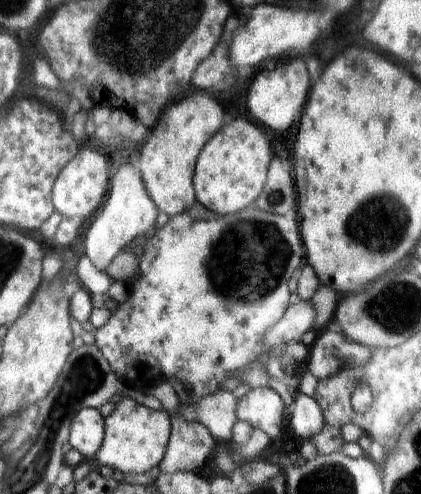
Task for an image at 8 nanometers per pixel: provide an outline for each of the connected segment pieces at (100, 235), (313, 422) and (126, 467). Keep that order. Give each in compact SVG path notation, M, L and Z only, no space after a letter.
M130 163L116 167L116 173L109 184L106 199L90 224L84 236L84 254L92 260L92 264L100 271L105 271L112 259L134 238L146 238L155 229L158 208L148 196L142 176L137 167Z
M297 392L290 409L291 414L288 417L290 424L292 424L295 434L304 441L310 441L314 434L318 434L324 428L322 409L314 397Z
M122 397L113 412L105 418L105 435L94 460L107 473L114 470L119 470L124 475L148 472L162 462L170 435L169 413L148 408L131 398Z

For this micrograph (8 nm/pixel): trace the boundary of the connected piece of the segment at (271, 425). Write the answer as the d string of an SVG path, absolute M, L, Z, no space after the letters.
M267 386L252 387L246 396L236 402L237 420L248 422L253 429L262 430L272 439L282 434L283 412L282 398Z

